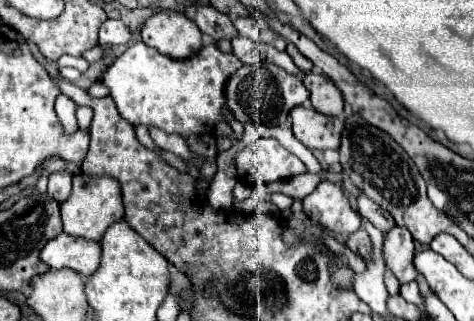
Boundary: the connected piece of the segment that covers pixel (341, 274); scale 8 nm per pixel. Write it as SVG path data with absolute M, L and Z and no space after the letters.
M330 255L330 259L332 259L332 281L334 281L338 287L352 289L352 271L348 271L348 269L338 269L338 267L336 267L336 255Z

